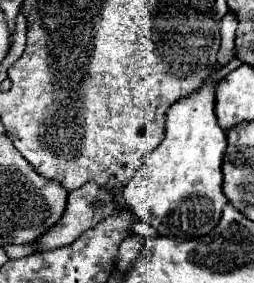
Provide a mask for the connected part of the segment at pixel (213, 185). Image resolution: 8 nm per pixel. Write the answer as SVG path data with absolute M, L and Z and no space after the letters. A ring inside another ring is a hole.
M210 80L202 86L200 94L192 94L184 102L176 102L166 116L166 136L162 144L146 158L146 162L136 170L132 180L122 188L122 196L126 206L140 221L148 222L160 236L166 236L174 242L188 242L192 238L200 238L208 234L222 216L222 208L228 204L222 192L222 156L226 150L226 132L216 122L214 102L216 102L216 86Z

